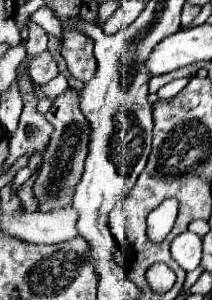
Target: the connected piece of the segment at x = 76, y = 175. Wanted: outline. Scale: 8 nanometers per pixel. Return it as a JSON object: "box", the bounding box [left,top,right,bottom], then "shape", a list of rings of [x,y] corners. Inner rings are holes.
{"box":[33,88,89,212],"shape":[[[69,88],[65,94],[53,100],[51,110],[45,114],[49,124],[53,126],[51,142],[47,146],[47,152],[43,154],[43,164],[39,168],[39,176],[35,180],[33,192],[35,198],[41,202],[41,212],[63,208],[71,204],[75,186],[81,180],[83,174],[83,162],[87,156],[87,144],[89,144],[89,126],[85,116],[79,110],[79,92]]]}

